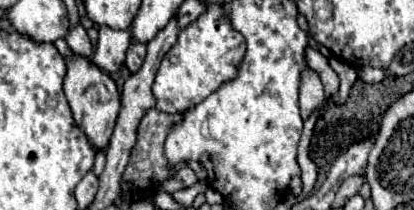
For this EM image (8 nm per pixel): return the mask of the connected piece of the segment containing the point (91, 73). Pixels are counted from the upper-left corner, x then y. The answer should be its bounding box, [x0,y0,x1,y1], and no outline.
[64,54,120,150]

